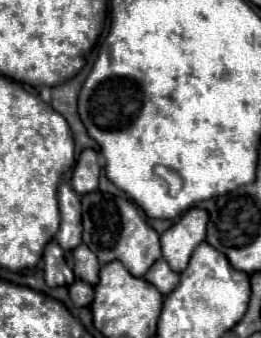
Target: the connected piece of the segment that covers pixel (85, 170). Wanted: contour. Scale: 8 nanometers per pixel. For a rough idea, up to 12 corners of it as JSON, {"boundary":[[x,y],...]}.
{"boundary":[[82,150],[74,170],[72,188],[86,194],[98,188],[98,154]]}

